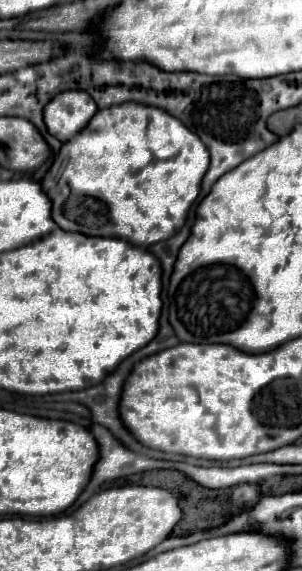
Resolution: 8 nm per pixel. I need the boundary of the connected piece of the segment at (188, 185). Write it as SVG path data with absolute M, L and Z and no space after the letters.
M124 102L102 108L70 142L64 142L52 166L42 178L42 188L52 202L56 226L86 236L122 238L134 246L148 248L172 238L186 220L192 202L200 194L202 174L210 164L204 142L190 132L178 118L172 118L156 106Z

